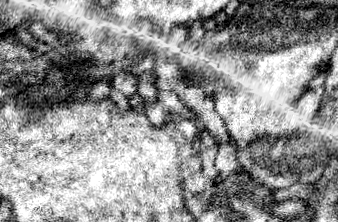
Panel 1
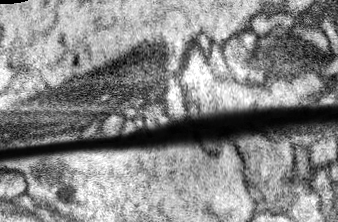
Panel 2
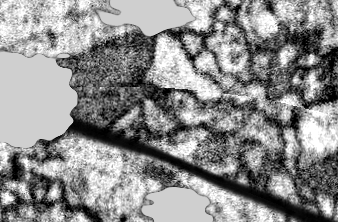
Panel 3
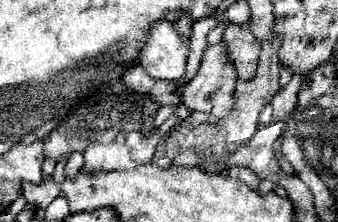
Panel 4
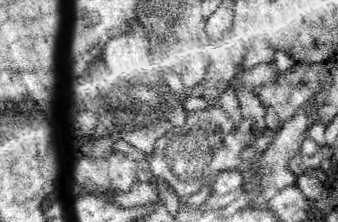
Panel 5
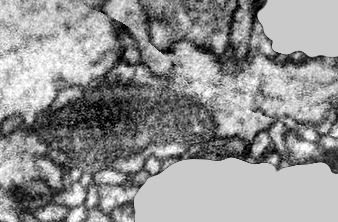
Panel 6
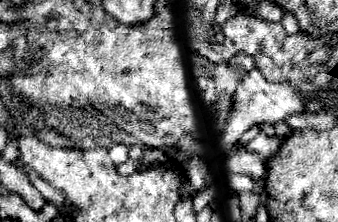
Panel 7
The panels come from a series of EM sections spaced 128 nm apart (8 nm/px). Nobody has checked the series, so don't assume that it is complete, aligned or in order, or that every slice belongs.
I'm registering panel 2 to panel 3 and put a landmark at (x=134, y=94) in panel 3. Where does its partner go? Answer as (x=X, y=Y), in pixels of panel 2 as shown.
(x=133, y=101)

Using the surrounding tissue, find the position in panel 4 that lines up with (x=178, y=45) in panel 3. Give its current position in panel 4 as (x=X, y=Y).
(x=187, y=36)

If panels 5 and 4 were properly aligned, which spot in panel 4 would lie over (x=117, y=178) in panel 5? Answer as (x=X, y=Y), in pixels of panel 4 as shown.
(x=143, y=176)

